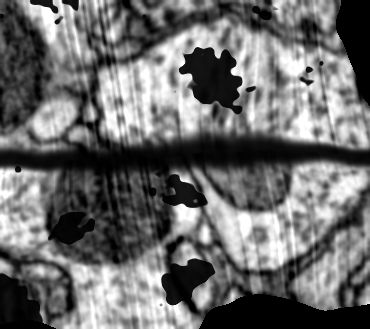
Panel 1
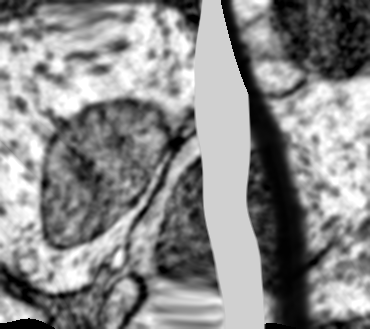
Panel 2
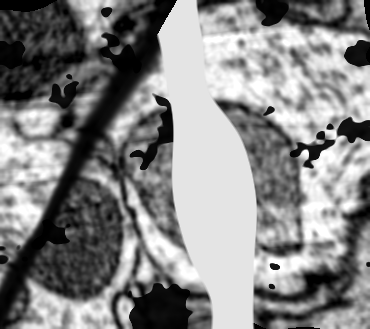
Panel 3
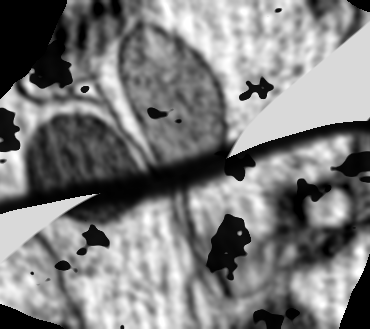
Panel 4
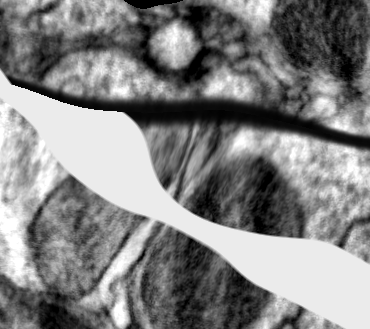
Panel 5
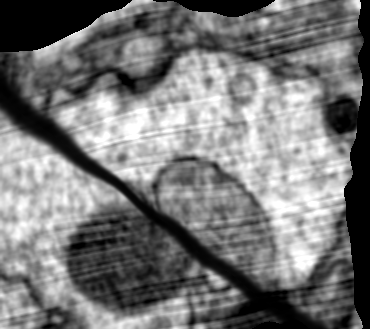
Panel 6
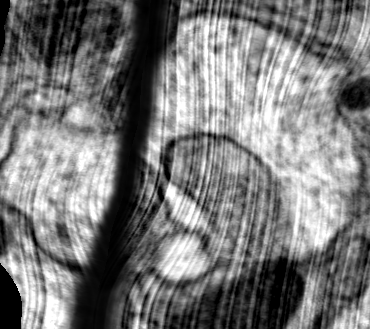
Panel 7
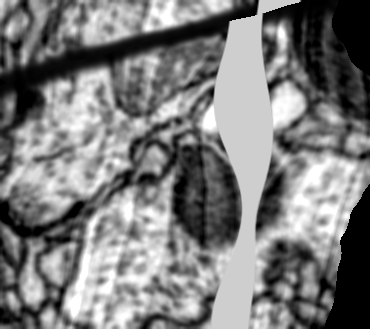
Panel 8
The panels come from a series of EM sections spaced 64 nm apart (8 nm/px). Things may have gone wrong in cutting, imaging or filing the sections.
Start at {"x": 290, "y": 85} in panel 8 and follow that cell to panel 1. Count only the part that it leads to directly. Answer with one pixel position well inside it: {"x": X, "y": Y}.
{"x": 205, "y": 236}

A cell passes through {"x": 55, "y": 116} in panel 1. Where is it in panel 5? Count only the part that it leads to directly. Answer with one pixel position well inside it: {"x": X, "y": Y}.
{"x": 322, "y": 106}

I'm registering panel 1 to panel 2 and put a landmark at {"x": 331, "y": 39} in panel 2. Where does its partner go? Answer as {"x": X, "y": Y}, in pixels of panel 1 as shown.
{"x": 4, "y": 88}

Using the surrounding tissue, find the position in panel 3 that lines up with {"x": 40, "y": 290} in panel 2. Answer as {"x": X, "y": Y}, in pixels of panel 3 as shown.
{"x": 314, "y": 301}

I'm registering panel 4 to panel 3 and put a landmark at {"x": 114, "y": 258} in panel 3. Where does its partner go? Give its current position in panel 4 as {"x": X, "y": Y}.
{"x": 77, "y": 120}

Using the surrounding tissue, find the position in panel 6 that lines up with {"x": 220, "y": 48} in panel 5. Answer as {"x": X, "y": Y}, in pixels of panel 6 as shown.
{"x": 94, "y": 73}

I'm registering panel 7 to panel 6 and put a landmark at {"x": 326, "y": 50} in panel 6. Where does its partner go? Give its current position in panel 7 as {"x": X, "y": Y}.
{"x": 362, "y": 35}

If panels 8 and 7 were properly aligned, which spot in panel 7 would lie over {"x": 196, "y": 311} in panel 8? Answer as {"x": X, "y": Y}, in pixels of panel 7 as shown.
{"x": 69, "y": 255}

